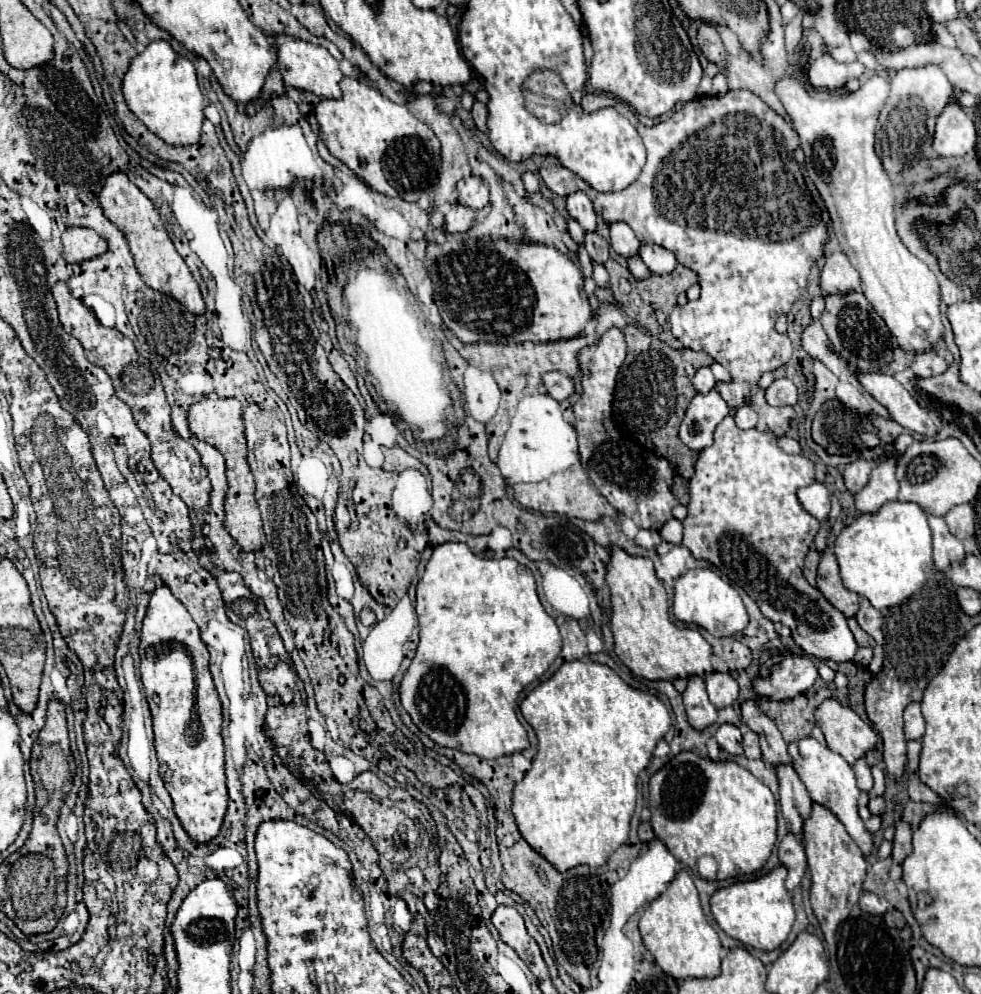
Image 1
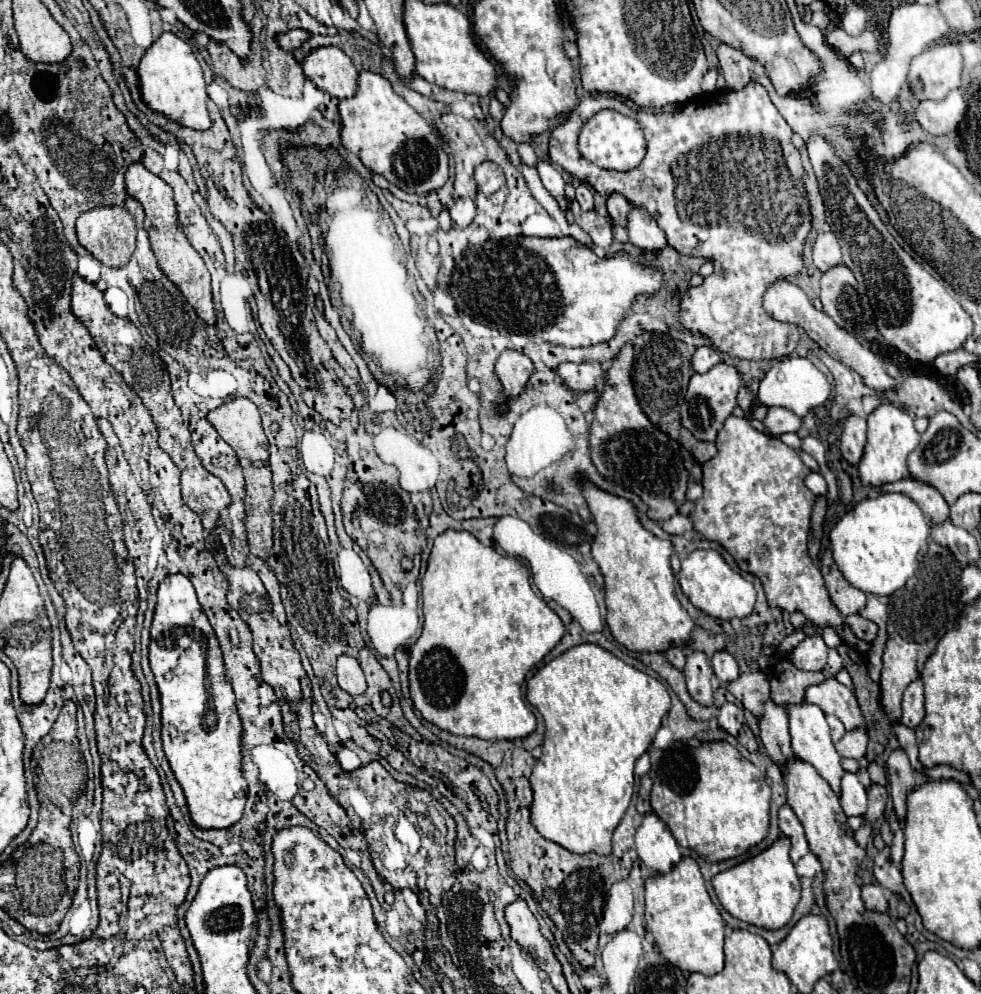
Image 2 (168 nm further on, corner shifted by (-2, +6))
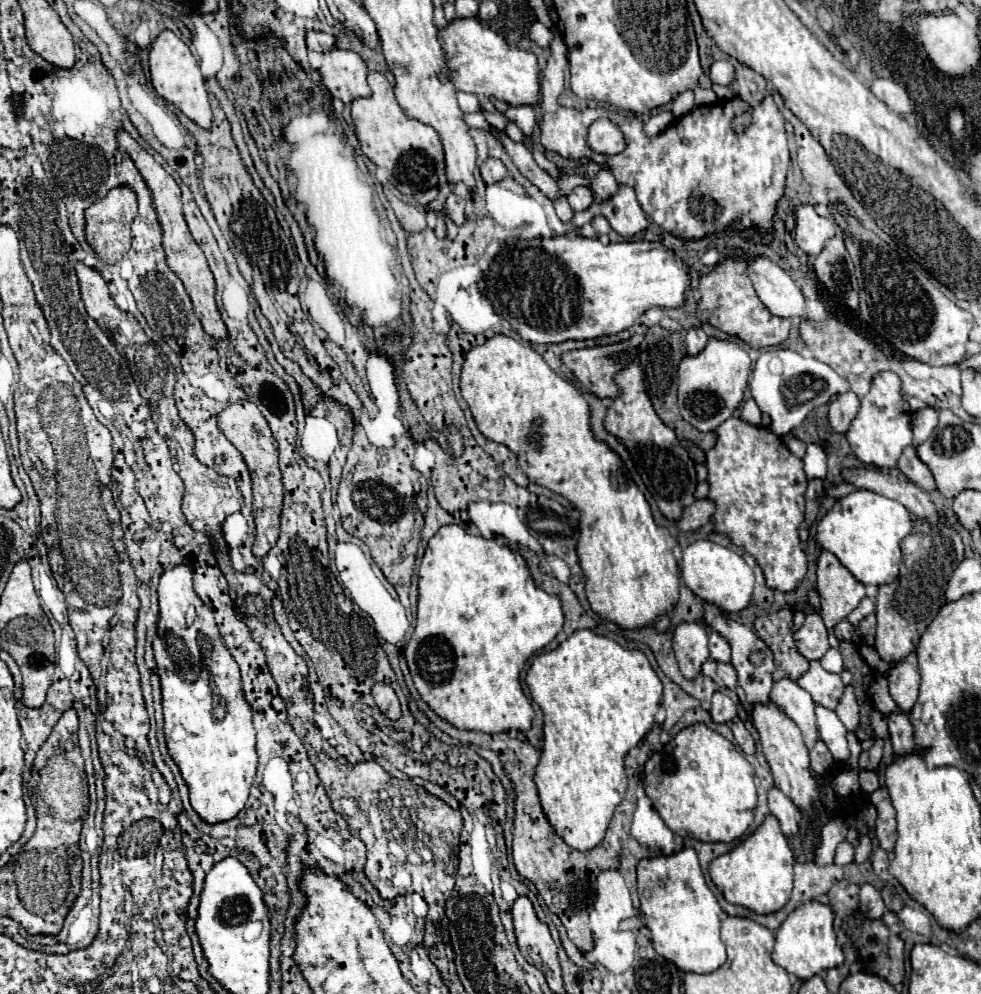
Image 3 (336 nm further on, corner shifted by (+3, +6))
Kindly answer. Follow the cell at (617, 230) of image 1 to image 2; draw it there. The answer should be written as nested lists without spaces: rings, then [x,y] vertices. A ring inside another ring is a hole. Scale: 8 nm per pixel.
[[[612,194],[608,196],[608,214],[616,226],[626,228],[628,226],[628,212],[630,212],[630,202],[622,194]]]

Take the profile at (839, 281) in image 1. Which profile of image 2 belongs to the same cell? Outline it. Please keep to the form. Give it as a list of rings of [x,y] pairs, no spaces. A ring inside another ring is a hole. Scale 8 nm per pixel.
[[[832,232],[818,234],[812,250],[814,250],[814,264],[822,272],[828,272],[828,268],[836,268],[836,264],[842,264],[840,244]]]

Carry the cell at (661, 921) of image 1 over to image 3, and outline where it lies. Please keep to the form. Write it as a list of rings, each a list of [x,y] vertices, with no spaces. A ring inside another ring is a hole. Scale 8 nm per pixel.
[[[683,848],[671,856],[643,858],[637,864],[637,890],[641,900],[641,912],[645,914],[645,926],[651,930],[651,942],[657,954],[671,960],[683,972],[709,974],[717,970],[725,960],[725,946],[719,938],[719,914],[721,906],[705,882],[705,876],[699,866],[697,852],[693,848]]]

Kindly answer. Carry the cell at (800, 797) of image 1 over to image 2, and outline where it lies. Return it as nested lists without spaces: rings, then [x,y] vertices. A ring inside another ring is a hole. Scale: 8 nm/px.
[[[766,702],[764,716],[760,718],[760,738],[766,746],[768,756],[774,760],[778,768],[784,768],[784,760],[792,756],[792,746],[790,746],[790,734],[788,734],[788,714],[784,708]]]

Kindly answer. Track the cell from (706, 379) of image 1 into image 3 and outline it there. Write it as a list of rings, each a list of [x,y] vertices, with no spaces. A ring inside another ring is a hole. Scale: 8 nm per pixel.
[[[691,326],[687,330],[687,338],[685,338],[685,344],[687,344],[687,354],[697,354],[705,348],[707,344],[707,334],[703,332],[701,326]]]

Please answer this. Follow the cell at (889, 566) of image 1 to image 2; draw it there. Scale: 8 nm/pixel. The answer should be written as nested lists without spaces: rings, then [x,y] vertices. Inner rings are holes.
[[[880,494],[876,498],[866,498],[852,512],[848,512],[830,532],[830,544],[834,552],[836,566],[842,576],[862,592],[870,592],[876,596],[890,596],[892,592],[904,588],[906,580],[916,572],[920,560],[924,560],[924,552],[928,552],[930,544],[930,526],[918,504],[904,494]]]

